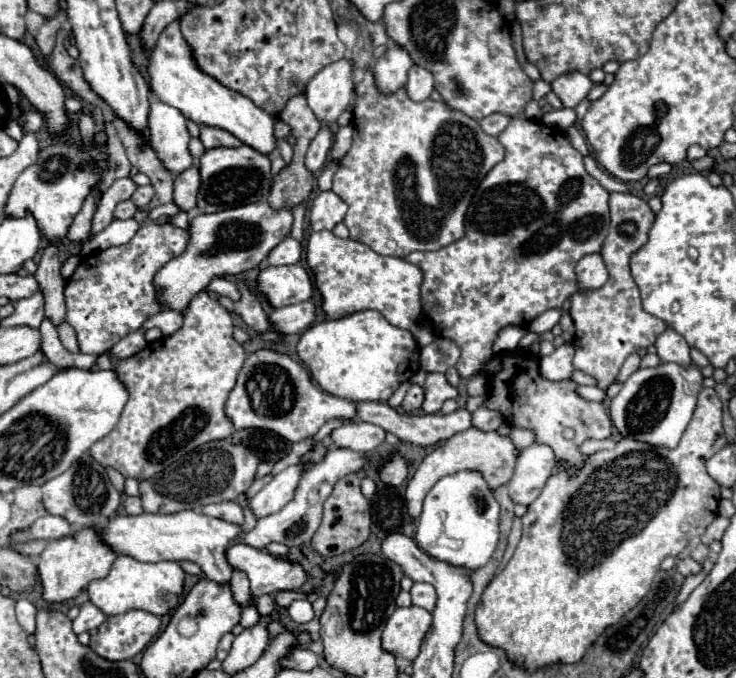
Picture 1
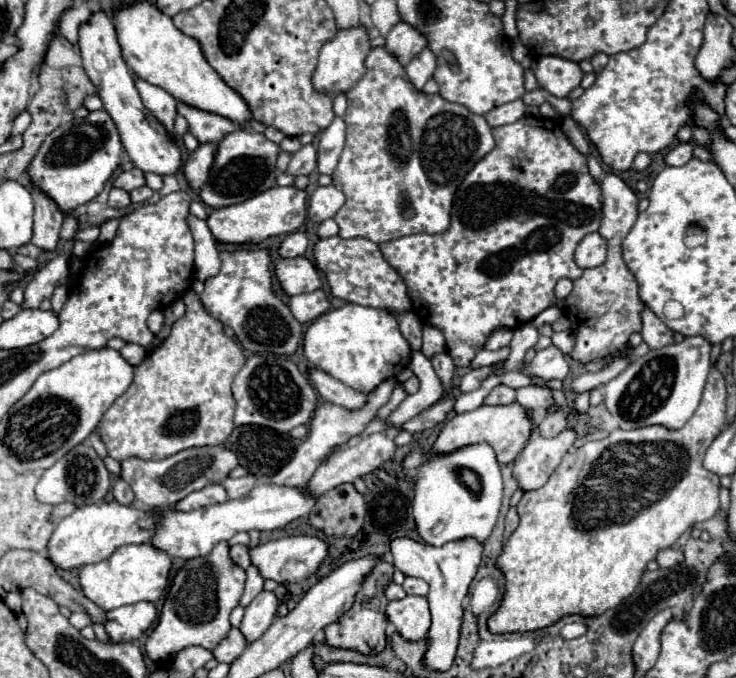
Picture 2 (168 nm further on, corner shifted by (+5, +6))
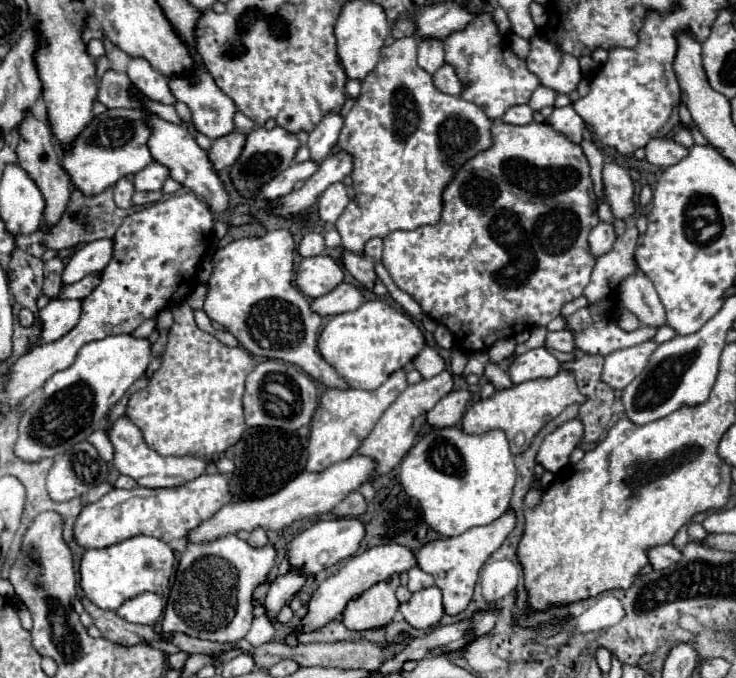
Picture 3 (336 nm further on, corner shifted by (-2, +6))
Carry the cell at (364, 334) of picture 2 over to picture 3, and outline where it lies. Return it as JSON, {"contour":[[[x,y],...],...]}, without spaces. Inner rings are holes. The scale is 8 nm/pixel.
{"contour":[[[370,300],[364,302],[358,310],[332,316],[318,338],[318,350],[322,358],[352,388],[360,390],[374,390],[382,386],[392,372],[412,362],[424,344],[424,336],[416,322],[386,300]]]}

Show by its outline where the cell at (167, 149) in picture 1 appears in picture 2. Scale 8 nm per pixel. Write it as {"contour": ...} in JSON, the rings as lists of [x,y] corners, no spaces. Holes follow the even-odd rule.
{"contour":[[[135,78],[135,86],[139,90],[139,96],[145,104],[147,110],[153,112],[153,116],[161,122],[167,124],[167,130],[173,134],[173,120],[177,114],[177,100],[163,90],[161,86],[153,86],[143,78]]]}

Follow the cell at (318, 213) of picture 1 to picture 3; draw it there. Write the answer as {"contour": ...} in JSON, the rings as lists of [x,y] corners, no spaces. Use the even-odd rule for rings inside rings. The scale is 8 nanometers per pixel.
{"contour":[[[336,182],[332,186],[328,186],[322,196],[318,198],[318,214],[324,222],[336,222],[338,216],[344,212],[344,208],[348,206],[350,198],[346,194],[346,188],[342,182]]]}

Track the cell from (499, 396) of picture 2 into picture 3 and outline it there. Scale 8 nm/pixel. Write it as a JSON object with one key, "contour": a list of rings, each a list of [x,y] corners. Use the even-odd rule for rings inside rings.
{"contour":[[[488,364],[484,376],[488,378],[488,382],[494,384],[496,390],[506,390],[506,388],[514,388],[516,384],[510,380],[508,372],[504,368],[500,368],[498,364]]]}

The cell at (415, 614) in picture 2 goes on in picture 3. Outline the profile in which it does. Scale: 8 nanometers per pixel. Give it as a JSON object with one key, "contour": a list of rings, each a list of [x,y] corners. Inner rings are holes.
{"contour":[[[436,586],[418,590],[412,594],[412,598],[408,602],[400,604],[400,612],[402,612],[404,620],[418,630],[434,628],[444,614],[442,594]]]}

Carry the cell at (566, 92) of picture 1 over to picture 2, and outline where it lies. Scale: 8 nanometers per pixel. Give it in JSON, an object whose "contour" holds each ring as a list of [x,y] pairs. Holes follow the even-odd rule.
{"contour":[[[541,56],[531,68],[539,86],[557,98],[565,98],[573,88],[579,86],[583,78],[583,72],[575,62],[559,56]]]}

